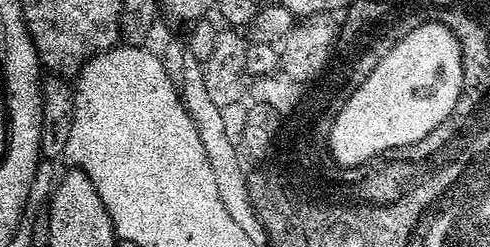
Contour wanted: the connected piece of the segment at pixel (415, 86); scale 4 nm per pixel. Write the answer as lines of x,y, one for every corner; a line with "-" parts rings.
424,20
416,24
405,39
401,39
393,47
393,51
373,68
372,74
353,91
353,95
343,105
342,111
332,125
330,151
335,163
340,167
360,165
390,149
403,147
403,141
415,141
415,137
425,137
433,127
445,123
449,115
455,112
455,104
463,90
462,73
463,50
459,46
456,35
449,27
439,22

